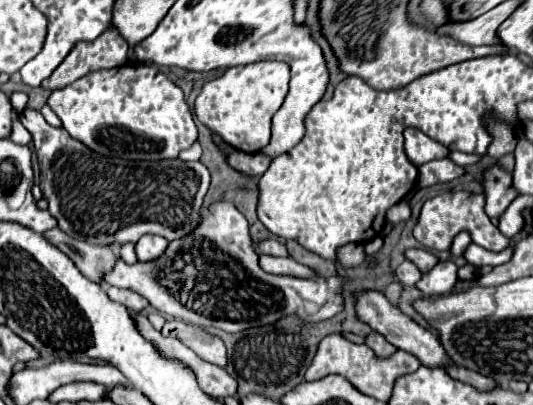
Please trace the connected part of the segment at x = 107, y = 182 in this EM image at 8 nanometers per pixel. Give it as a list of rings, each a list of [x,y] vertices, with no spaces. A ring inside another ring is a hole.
[[[24,109],[22,113],[18,113],[18,119],[34,139],[36,155],[40,161],[40,187],[50,203],[48,211],[56,217],[58,227],[66,231],[70,237],[92,245],[108,245],[108,243],[122,245],[128,241],[136,243],[142,235],[152,233],[172,241],[188,235],[200,223],[200,207],[210,185],[210,173],[200,161],[186,163],[180,159],[164,159],[164,161],[112,159],[94,153],[80,141],[72,139],[66,129],[56,129],[48,125],[40,111]]]

